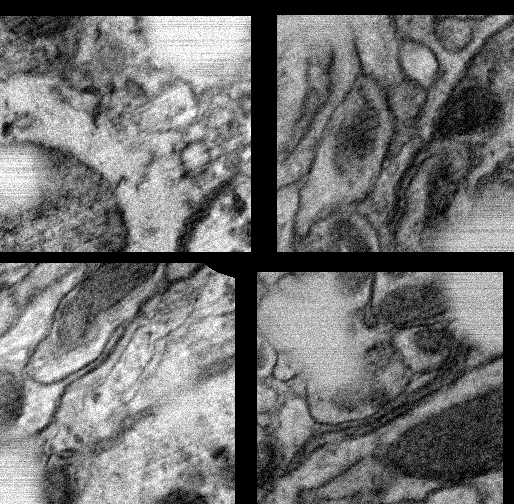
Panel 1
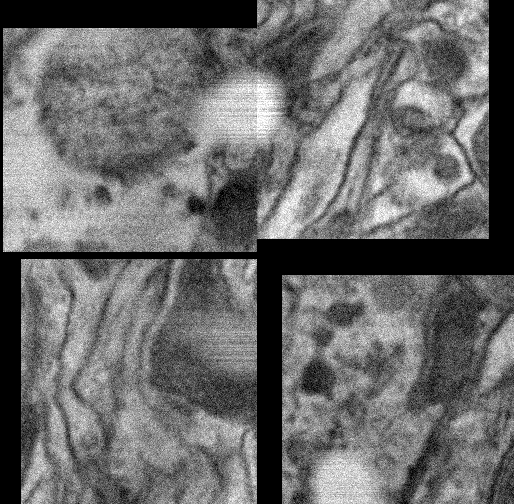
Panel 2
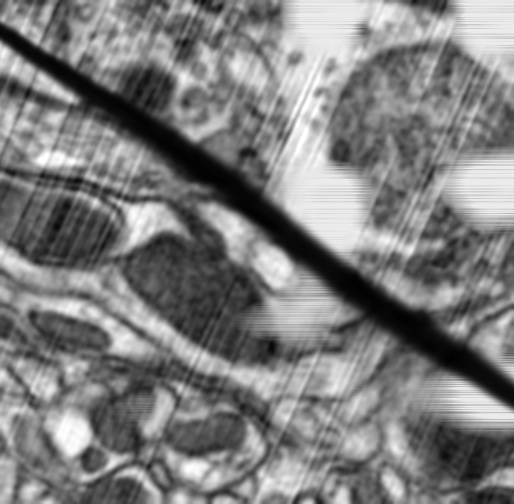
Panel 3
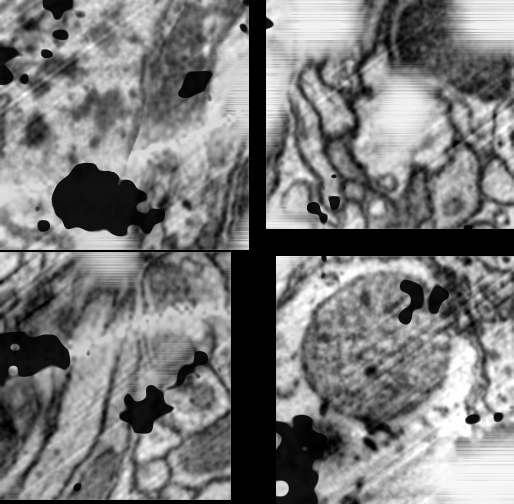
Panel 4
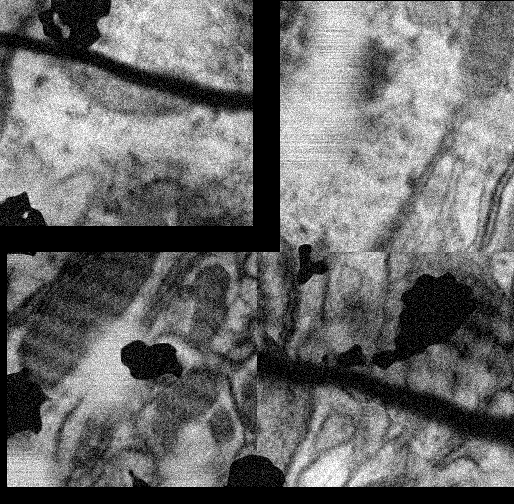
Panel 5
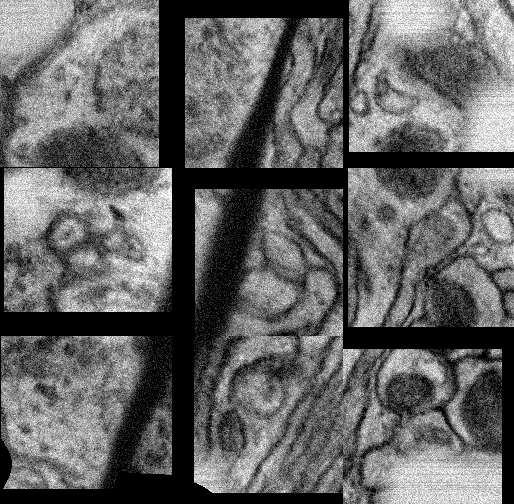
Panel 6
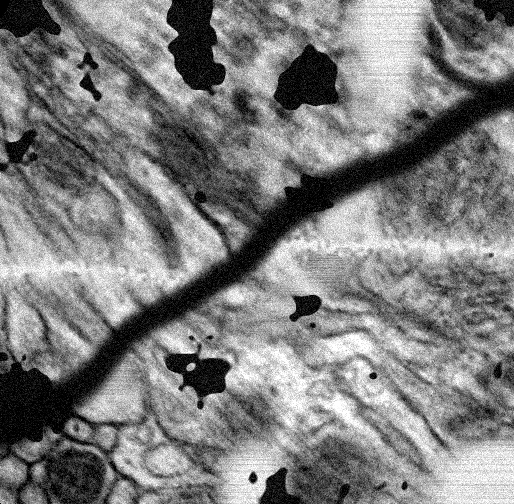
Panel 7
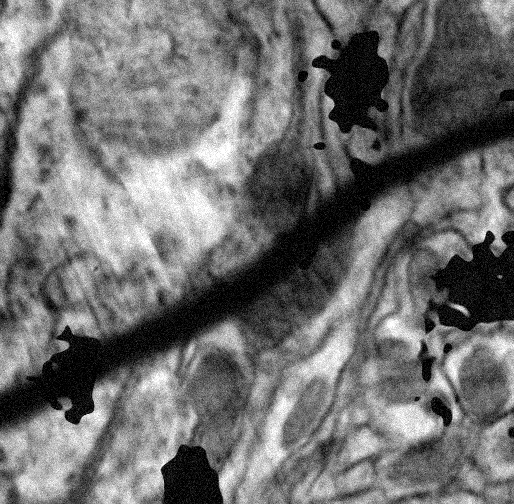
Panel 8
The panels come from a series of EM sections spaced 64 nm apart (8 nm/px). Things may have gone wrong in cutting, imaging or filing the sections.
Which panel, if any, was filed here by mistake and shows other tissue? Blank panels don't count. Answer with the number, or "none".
none

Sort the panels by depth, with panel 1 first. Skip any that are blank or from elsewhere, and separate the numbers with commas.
1, 5, 3, 8, 2, 4, 7, 6

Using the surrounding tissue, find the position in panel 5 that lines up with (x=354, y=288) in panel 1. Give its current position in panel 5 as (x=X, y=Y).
(x=250, y=388)

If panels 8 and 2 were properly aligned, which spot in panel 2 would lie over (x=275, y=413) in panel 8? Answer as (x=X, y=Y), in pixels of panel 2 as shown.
(x=292, y=188)

